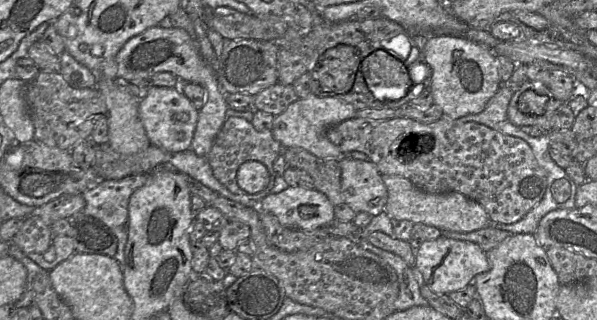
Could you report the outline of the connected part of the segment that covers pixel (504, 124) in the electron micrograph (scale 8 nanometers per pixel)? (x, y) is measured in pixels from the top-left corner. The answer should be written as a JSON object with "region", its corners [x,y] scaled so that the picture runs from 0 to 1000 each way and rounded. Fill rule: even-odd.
{"region":[[[864,266],[839,269],[806,350],[755,375],[760,388],[804,384],[841,419],[874,434],[879,413],[856,384],[849,363],[851,328],[863,281]]]}

